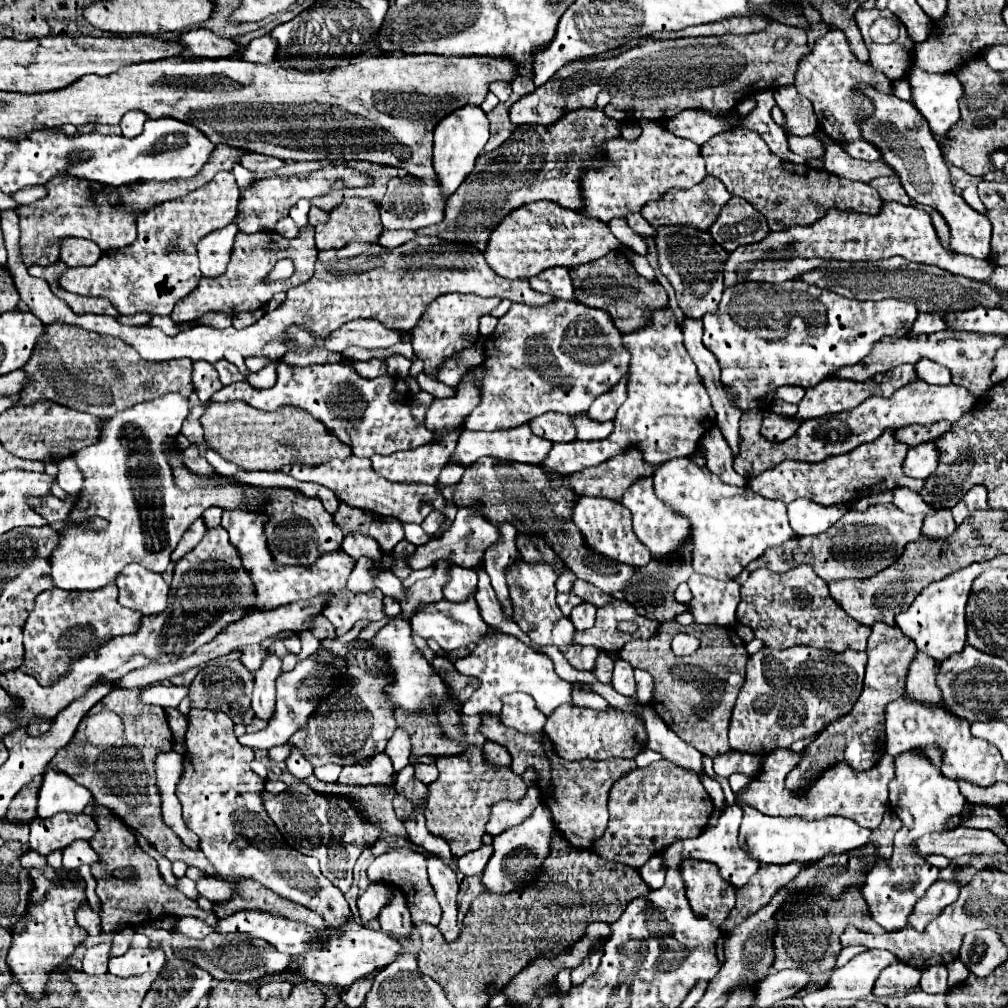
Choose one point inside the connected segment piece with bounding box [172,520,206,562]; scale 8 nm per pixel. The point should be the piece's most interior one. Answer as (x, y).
(194, 536)

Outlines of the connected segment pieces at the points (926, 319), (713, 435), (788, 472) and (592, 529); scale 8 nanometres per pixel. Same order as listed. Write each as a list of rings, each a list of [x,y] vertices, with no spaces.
[[[934,312],[934,314],[918,314],[914,326],[912,326],[912,332],[920,334],[920,332],[940,332],[946,328],[944,320],[948,318],[948,314],[942,314],[942,312]]]
[[[716,426],[708,434],[704,434],[704,438],[700,440],[700,448],[704,452],[708,470],[712,470],[714,474],[718,474],[724,482],[728,482],[732,486],[746,486],[746,478],[740,476],[732,468],[730,446],[726,444],[724,436],[720,434],[720,430]]]
[[[884,432],[874,442],[858,446],[856,450],[832,458],[824,458],[822,462],[798,462],[798,460],[784,460],[768,472],[762,472],[756,478],[748,480],[748,486],[770,500],[782,500],[790,504],[796,498],[806,498],[818,502],[822,506],[832,506],[836,502],[856,502],[868,494],[878,494],[884,490],[894,490],[896,486],[908,486],[914,492],[924,488],[924,480],[904,478],[900,472],[900,464],[908,446],[896,442],[892,432]]]
[[[582,496],[576,504],[572,522],[582,530],[588,546],[602,552],[608,558],[614,558],[618,562],[630,564],[630,566],[646,566],[650,562],[650,550],[636,538],[632,530],[632,516],[628,514],[628,508],[620,506],[620,502],[608,500],[608,498],[590,498]]]

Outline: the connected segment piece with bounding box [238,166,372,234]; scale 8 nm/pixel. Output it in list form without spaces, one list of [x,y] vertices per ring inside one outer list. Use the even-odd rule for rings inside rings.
[[[326,166],[318,172],[312,172],[308,176],[290,176],[290,178],[266,178],[266,180],[256,180],[250,188],[242,192],[240,204],[238,204],[238,232],[244,234],[256,234],[256,232],[274,232],[276,222],[286,218],[290,208],[300,200],[312,200],[318,196],[326,196],[330,188],[334,186],[344,186],[344,188],[364,188],[372,186],[372,178],[366,172],[360,172],[350,166]]]

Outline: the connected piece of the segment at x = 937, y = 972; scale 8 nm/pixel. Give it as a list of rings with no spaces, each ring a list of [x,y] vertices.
[[[930,966],[928,970],[922,970],[922,980],[920,980],[920,988],[924,992],[948,992],[948,984],[946,984],[948,972],[946,966]]]

